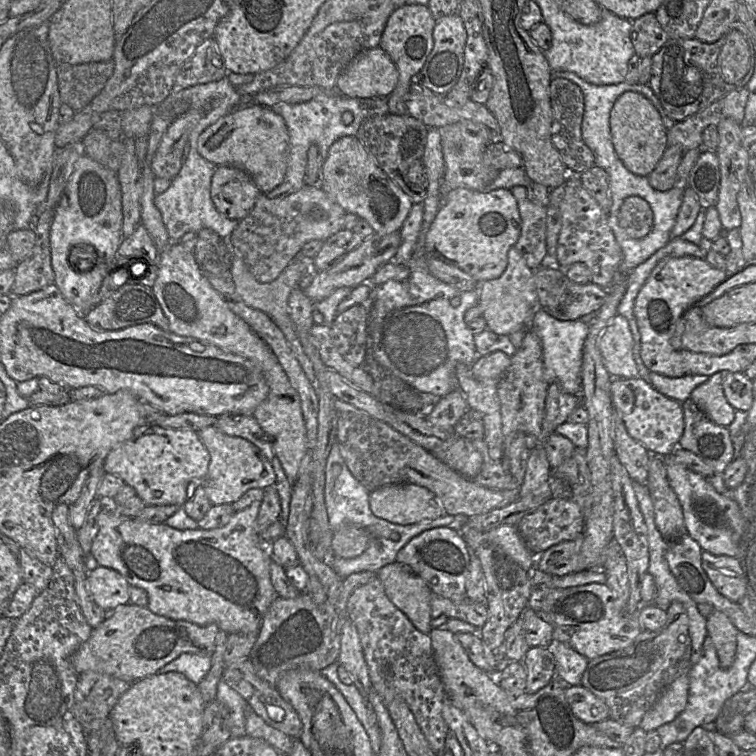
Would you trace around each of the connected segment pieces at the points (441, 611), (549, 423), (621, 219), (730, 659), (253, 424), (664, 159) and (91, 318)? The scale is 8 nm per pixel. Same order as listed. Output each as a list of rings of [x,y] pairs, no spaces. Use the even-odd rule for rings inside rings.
[[[432,595],[431,619],[445,615],[448,618],[463,620],[480,629],[486,623],[488,610],[485,603],[477,603],[469,597],[454,601],[448,598]]]
[[[550,383],[545,401],[545,414],[542,421],[544,436],[555,432],[555,428],[567,421],[569,415],[581,405],[580,395],[564,392],[557,383]]]
[[[639,196],[626,197],[618,213],[618,224],[629,239],[646,236],[653,226],[653,213],[649,204]]]
[[[714,610],[707,618],[707,632],[717,650],[720,666],[730,668],[736,658],[739,630],[723,612]]]
[[[222,415],[214,424],[221,432],[229,436],[240,437],[254,444],[271,461],[275,457],[272,443],[253,416]]]
[[[676,145],[668,146],[654,170],[647,176],[650,186],[661,192],[674,187],[678,166],[685,151]]]
[[[125,285],[119,288],[108,294],[101,303],[91,308],[83,316],[89,326],[97,331],[117,331],[145,323],[169,331],[169,322],[152,288],[142,285]]]

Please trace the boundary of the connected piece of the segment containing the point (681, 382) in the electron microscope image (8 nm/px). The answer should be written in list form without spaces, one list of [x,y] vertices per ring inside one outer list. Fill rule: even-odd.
[[[655,372],[649,374],[650,384],[660,393],[680,403],[690,398],[691,392],[698,385],[706,382],[710,376],[686,374],[681,377],[668,377]]]

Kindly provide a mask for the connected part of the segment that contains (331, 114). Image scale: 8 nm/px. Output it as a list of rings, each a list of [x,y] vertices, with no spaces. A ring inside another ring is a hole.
[[[335,89],[323,90],[324,92],[307,102],[298,104],[280,102],[271,107],[276,114],[283,118],[287,126],[289,133],[289,152],[284,180],[275,189],[265,193],[268,199],[274,199],[283,194],[296,192],[304,186],[307,151],[310,145],[317,145],[324,161],[327,158],[331,145],[341,137],[355,136],[365,119],[372,116],[389,114],[387,98],[352,98],[340,94]],[[345,112],[350,112],[353,115],[353,121],[349,125],[345,125],[342,121],[342,115]]]

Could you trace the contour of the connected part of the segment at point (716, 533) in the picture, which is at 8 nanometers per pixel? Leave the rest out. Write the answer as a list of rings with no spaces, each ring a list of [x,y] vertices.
[[[665,456],[663,460],[669,484],[682,508],[687,533],[703,551],[736,558],[743,528],[743,517],[738,504],[729,494],[717,492],[706,477],[675,462],[672,456]]]

